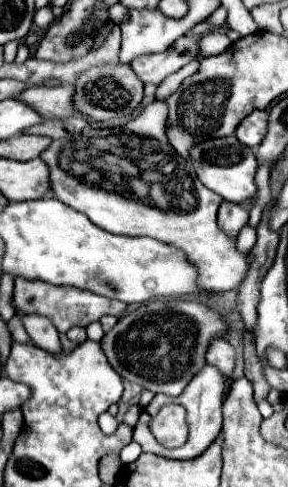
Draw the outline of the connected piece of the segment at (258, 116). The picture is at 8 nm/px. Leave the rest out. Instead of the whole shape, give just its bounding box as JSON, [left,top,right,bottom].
[236,111,268,147]

